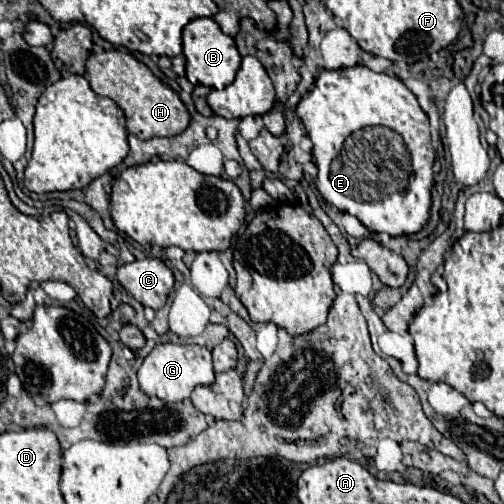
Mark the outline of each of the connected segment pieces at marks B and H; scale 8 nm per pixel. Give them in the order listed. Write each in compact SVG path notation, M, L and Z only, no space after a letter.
M195 18L183 28L183 54L187 58L185 76L193 86L203 84L223 90L235 80L235 74L241 66L241 56L235 48L235 40L231 36L225 36L213 18Z
M119 50L91 52L85 62L85 70L85 78L89 80L91 90L99 96L111 98L125 112L127 130L137 138L149 140L155 136L175 136L187 128L189 112L179 94L169 86L163 86L163 82L131 54L123 54Z

